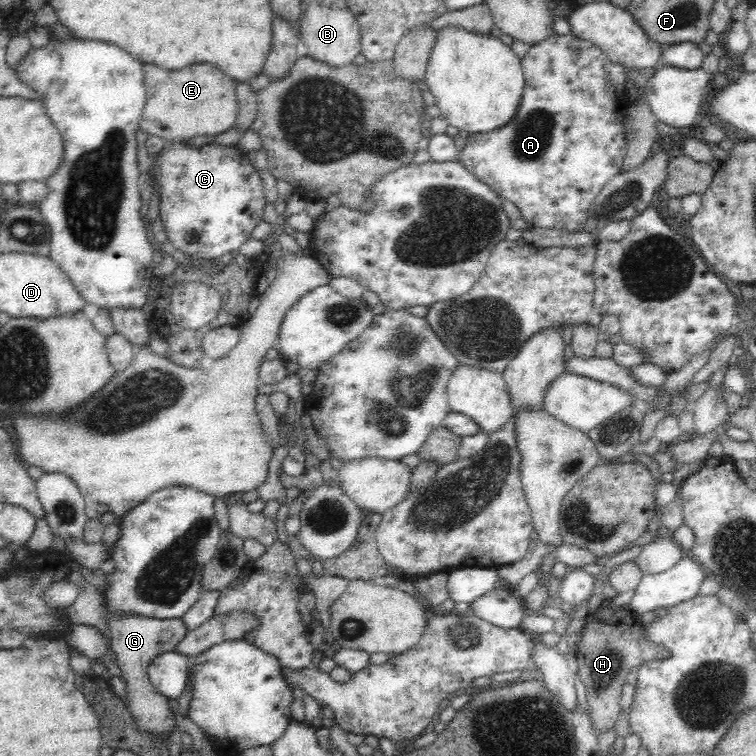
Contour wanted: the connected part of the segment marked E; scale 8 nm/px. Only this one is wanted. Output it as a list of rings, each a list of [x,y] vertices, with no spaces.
[[[144,64],[144,86],[147,94],[140,128],[168,142],[188,141],[196,136],[220,135],[233,128],[239,113],[236,80],[212,64],[192,64],[184,70],[164,70]]]

